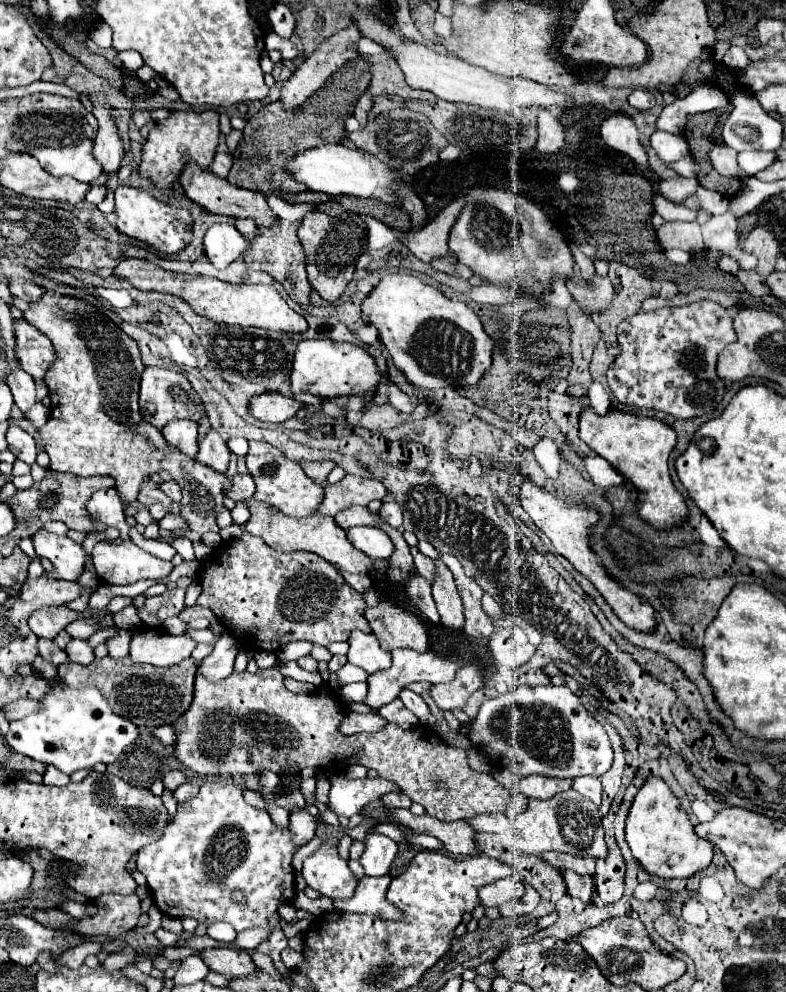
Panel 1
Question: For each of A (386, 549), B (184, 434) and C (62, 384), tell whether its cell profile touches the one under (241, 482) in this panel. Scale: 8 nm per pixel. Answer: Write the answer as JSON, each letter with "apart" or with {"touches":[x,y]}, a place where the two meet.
{"A":"apart","B":"apart","C":{"touches":[228,487]}}

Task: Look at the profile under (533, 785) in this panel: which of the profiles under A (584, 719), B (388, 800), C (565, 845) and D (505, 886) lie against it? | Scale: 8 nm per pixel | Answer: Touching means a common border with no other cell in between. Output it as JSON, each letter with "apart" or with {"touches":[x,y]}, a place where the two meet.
{"A":{"touches":[547,776]},"B":"apart","C":{"touches":[549,797]},"D":"apart"}

